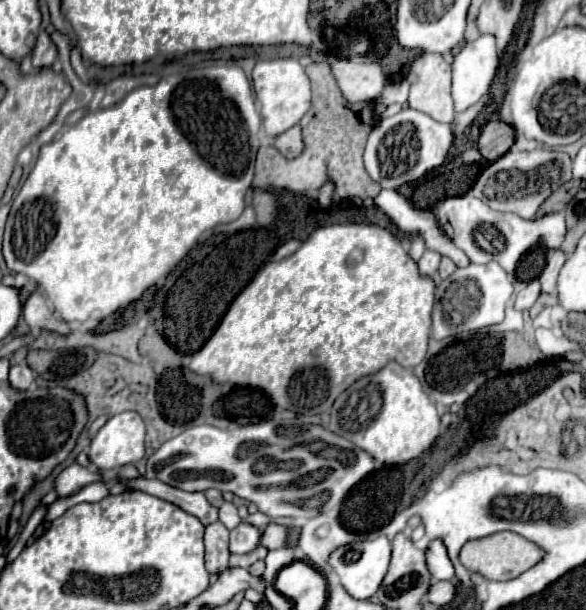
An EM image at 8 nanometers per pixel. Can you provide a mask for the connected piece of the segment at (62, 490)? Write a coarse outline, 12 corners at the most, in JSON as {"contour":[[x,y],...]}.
{"contour":[[79,464],[65,468],[55,488],[59,496],[69,496],[99,476],[93,468]]}

